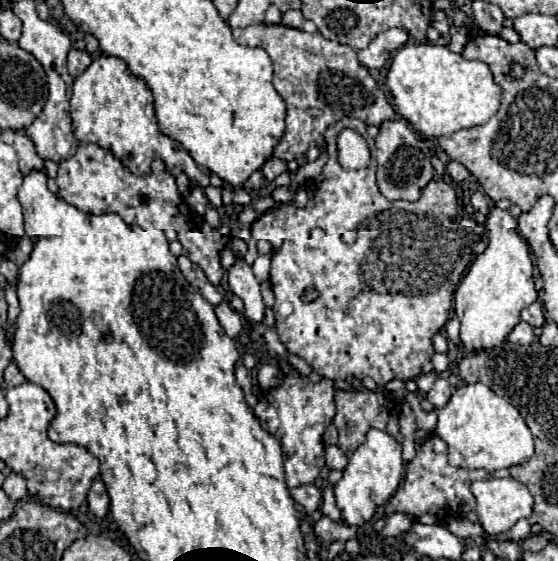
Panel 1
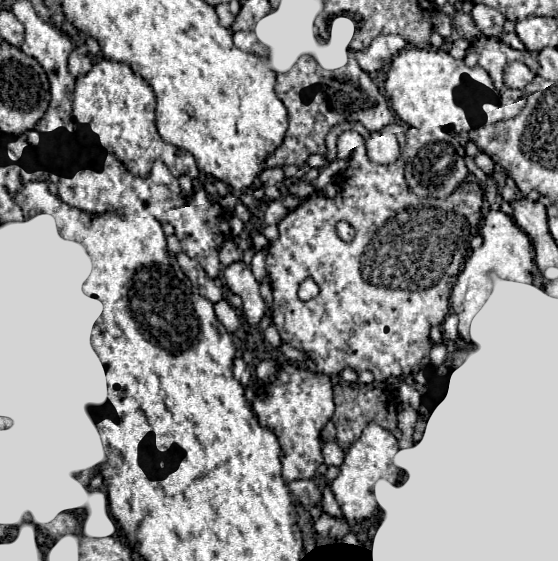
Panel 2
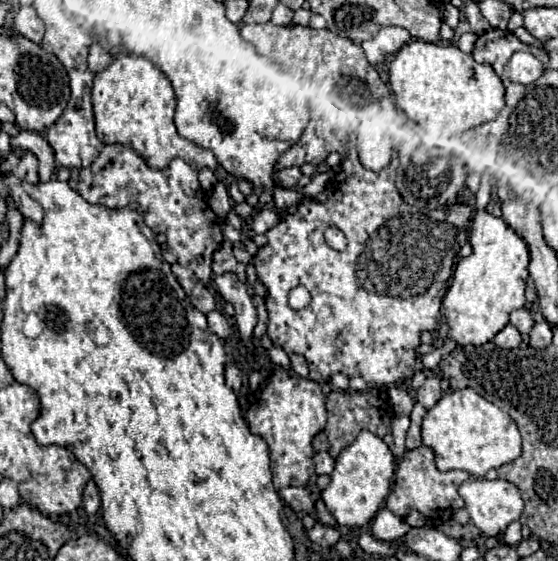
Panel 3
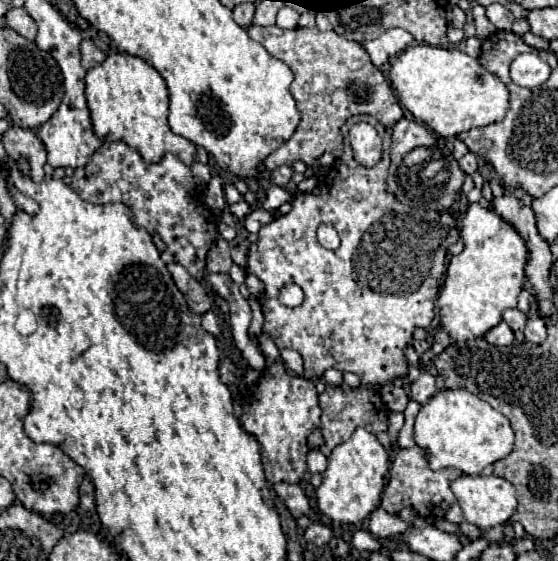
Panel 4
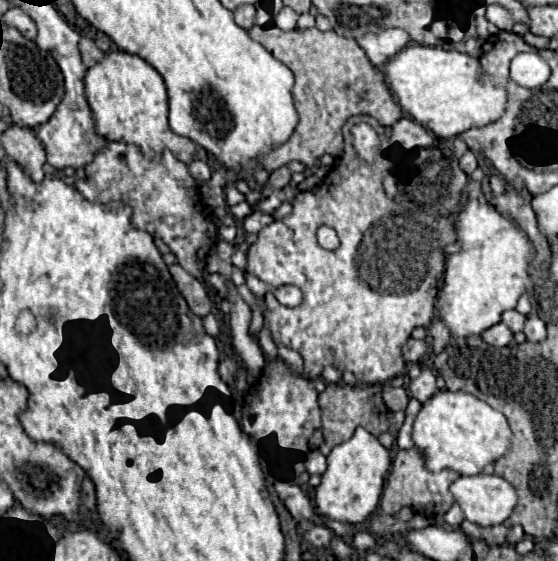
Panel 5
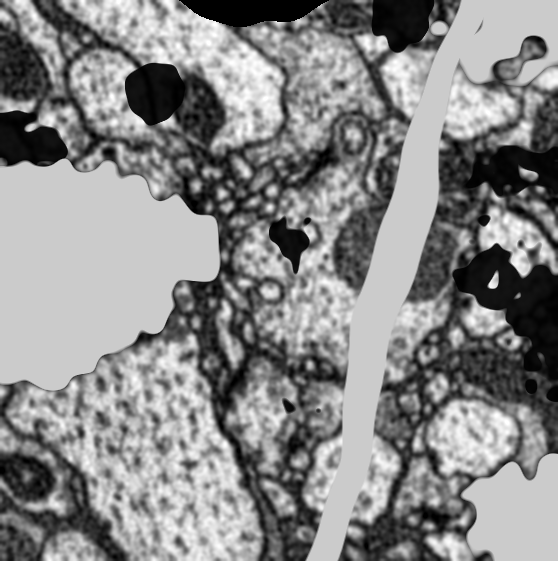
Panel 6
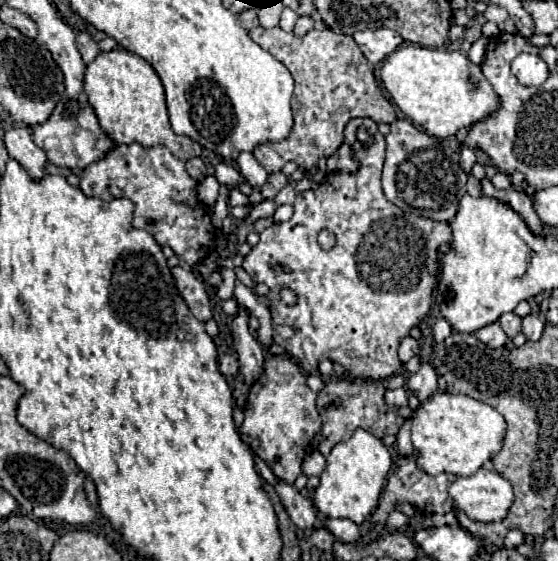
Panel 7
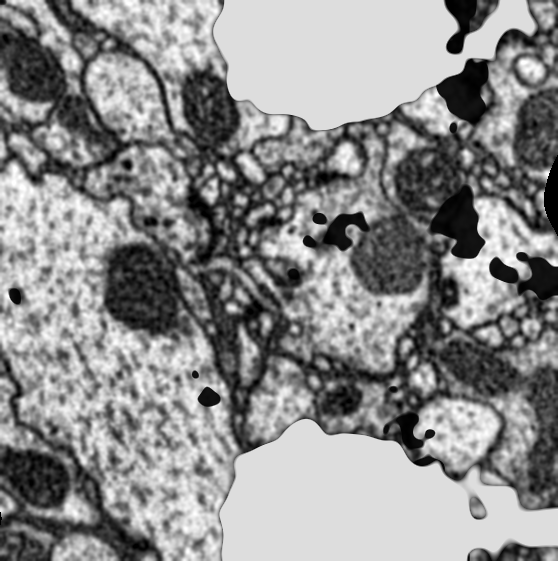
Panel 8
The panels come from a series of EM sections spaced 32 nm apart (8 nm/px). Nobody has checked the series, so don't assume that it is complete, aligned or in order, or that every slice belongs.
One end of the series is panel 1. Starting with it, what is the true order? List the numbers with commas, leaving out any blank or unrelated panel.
1, 2, 3, 4, 5, 6, 7, 8

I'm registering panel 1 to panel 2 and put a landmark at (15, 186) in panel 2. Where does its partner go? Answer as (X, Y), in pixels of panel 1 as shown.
(13, 181)

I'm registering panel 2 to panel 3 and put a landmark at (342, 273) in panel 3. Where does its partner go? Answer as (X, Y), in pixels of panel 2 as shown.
(350, 266)

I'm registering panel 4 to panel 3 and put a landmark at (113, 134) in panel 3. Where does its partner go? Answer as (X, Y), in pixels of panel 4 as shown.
(107, 132)

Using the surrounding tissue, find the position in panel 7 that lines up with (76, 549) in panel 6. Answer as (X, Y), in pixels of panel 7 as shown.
(87, 552)

